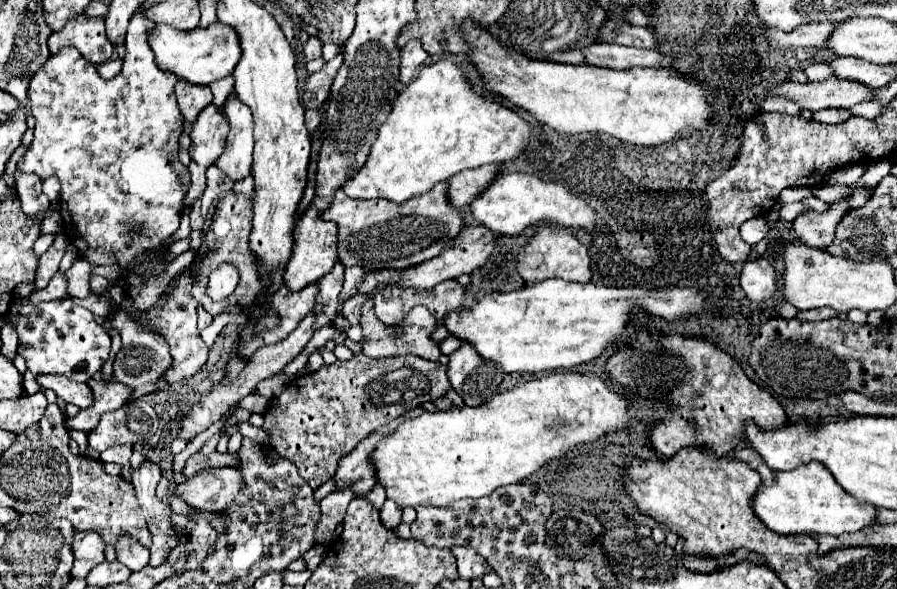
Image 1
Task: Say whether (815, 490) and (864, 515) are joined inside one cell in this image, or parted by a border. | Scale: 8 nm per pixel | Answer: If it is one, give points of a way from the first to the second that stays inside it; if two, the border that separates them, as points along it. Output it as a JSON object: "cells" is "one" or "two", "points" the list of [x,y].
{"cells":"one","points":[[846,512]]}

